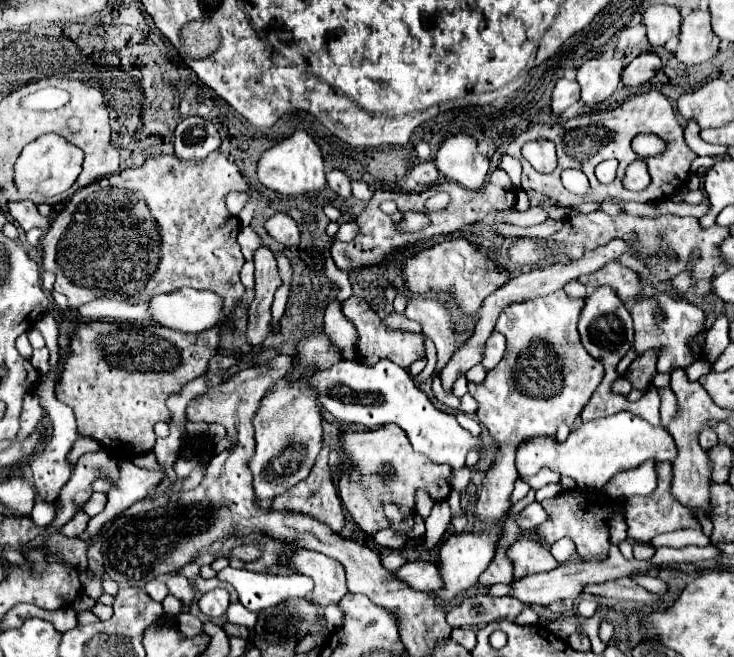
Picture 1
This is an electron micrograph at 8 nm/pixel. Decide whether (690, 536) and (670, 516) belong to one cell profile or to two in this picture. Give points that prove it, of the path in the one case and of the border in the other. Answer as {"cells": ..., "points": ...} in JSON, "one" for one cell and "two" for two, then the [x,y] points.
{"cells":"two","points":[[649,543],[653,538],[655,538],[655,536],[664,533],[675,532],[675,530],[702,530]]}

